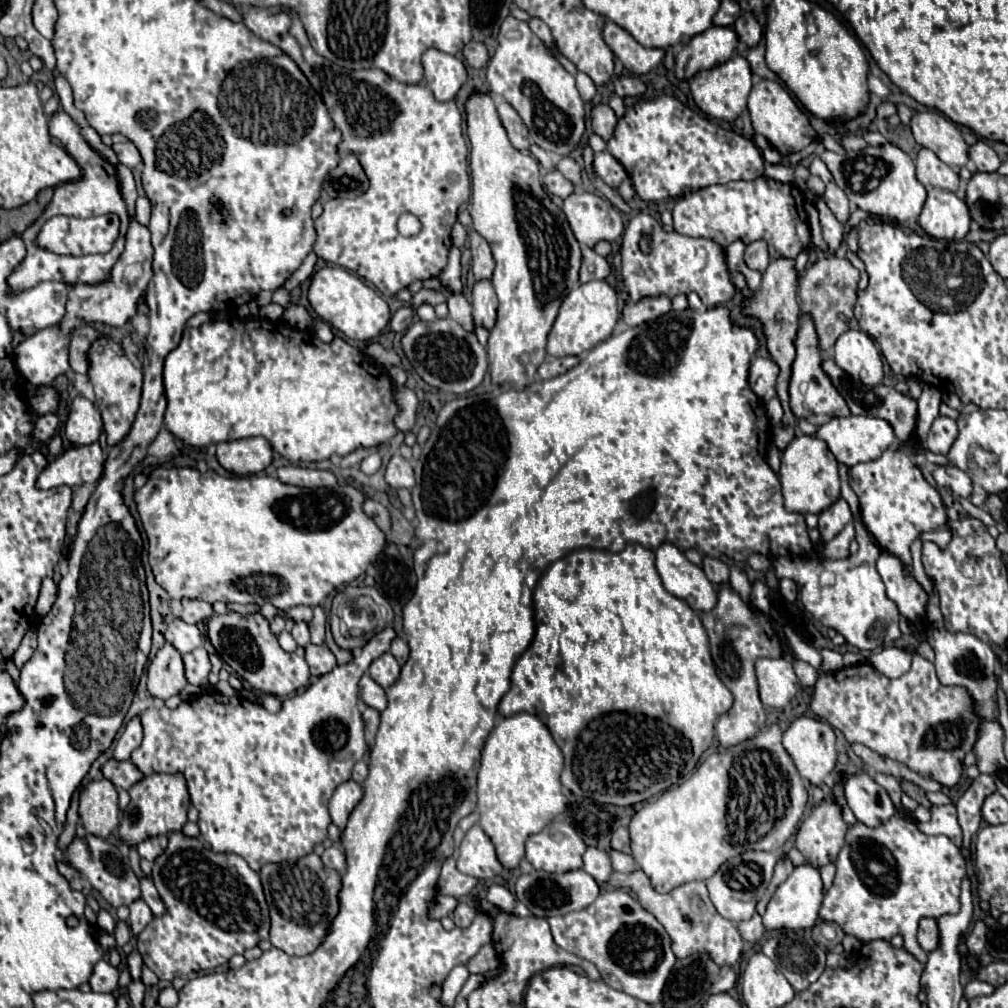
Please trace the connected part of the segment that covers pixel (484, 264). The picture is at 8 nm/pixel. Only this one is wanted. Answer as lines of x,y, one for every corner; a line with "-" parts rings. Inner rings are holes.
475,230
469,232
469,242
471,242
471,252
473,252
473,260
471,260
471,270
475,276
475,282
479,282
481,278
491,280
493,276
493,256
491,256
491,248
487,244
485,238
481,238

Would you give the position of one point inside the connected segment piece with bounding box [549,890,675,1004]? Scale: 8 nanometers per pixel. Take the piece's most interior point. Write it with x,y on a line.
632,951

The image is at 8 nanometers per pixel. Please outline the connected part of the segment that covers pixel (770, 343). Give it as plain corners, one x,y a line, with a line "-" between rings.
779,258
773,260
769,264
769,268
763,272
763,282
761,288
747,300
743,300
741,304
741,314
743,316
753,316
761,322
765,340
767,340
767,350
769,356
773,358
773,362
777,362
779,366
779,374
777,374
777,386
775,392
781,400
783,406
783,418
781,424
775,426
775,446
779,448
779,452
783,452
789,442
795,438
795,416
789,408
789,394
787,394
787,386
789,386
789,374
791,374
791,364
795,360
795,346
793,346
793,338
797,334
797,324
799,324
799,300
797,300
797,272
793,270
793,260
787,258

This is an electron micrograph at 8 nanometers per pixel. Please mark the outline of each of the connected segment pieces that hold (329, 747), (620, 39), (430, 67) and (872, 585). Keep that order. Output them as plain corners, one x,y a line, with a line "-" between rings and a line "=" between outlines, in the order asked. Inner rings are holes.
387,626
385,630
381,630
379,634
375,634
367,644
365,648
361,650
361,654
357,654
353,658
353,662
345,664
345,666
335,666
329,674
317,678
305,692
301,694
295,694
295,696
289,696
283,700
281,704
281,710
271,714
267,712
261,704
257,702
251,702
251,700
245,700
245,698
227,698
219,692
203,692
201,696
193,698
193,700
185,700
179,708
171,710
171,708
149,708
145,710
145,714
141,714
141,726
143,726
143,742
141,746
131,754
131,762
145,774
183,774
185,780
187,780
187,790
189,790
189,798
191,798
191,804
199,810
199,820
197,820
197,826
199,826
199,832
201,832
201,840
205,844
211,846
213,852
221,852
221,854
237,854
237,856
243,856
243,860
251,866
251,870
261,870
261,866
269,864
269,862
285,862
285,860
293,860
293,858
303,858
305,854
311,854
315,844
321,844
325,838
327,838
327,828
331,824
331,816
329,816
329,808
327,808
327,802
329,798
333,796
333,790
341,784
341,782
347,782
351,780
351,770
353,770
353,764
359,762
363,758
363,754
367,752
367,742
365,742
365,722
361,718
361,712
357,708
357,700
359,700
359,678
367,672
369,664
379,658
381,654
385,654
391,646
391,640
395,638
395,630
391,626
=
611,20
603,22
601,36
605,38
605,44
611,48
611,52
623,62
625,70
631,74
643,76
663,60
663,50
643,48
641,44
635,42
635,38
629,32
619,28
=
429,48
423,54
425,84
431,88
439,102
453,100
459,88
467,82
467,70
463,62
437,48
=
855,518
855,530
859,538
857,554
845,560
827,560
827,558
775,558
775,574
777,578
791,578
799,586
799,596
807,612
813,614
823,626
837,630
847,644
857,650
877,650
881,646
893,644
899,632
899,610
897,604
891,602
885,594
885,586
877,574
875,562
879,556
879,548
873,536
861,524
861,518
-
829,570
835,574
835,582
831,586
823,586
819,582
819,574

